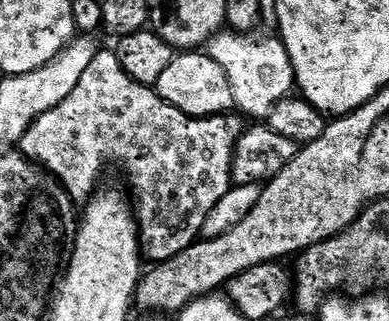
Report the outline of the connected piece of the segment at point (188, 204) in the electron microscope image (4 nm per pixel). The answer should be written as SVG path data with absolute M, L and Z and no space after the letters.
M101 50L98 51L95 62L91 62L91 66L87 66L87 70L83 70L83 78L79 78L79 86L75 86L75 90L71 90L71 94L67 94L67 98L63 98L63 102L59 102L59 106L55 106L51 110L47 110L47 114L39 114L39 118L35 118L35 122L29 127L27 134L23 134L19 151L22 156L26 156L28 160L32 160L44 168L65 189L66 194L74 202L88 201L98 191L99 185L97 183L100 182L101 175L105 172L105 167L108 164L117 163L129 175L129 184L137 191L137 200L135 196L135 215L141 241L141 255L146 261L160 262L175 258L175 254L179 254L183 250L187 250L192 244L197 243L202 235L204 222L206 222L208 215L211 214L211 210L218 206L219 200L234 187L233 155L237 149L241 133L247 127L246 121L243 122L240 118L242 119L237 114L222 114L219 116L188 116L183 114L183 110L179 110L167 103L157 93L156 87L140 84L131 74L127 74L127 70L123 70L123 66L119 62L116 51L109 50L109 52L105 52L105 50Z

